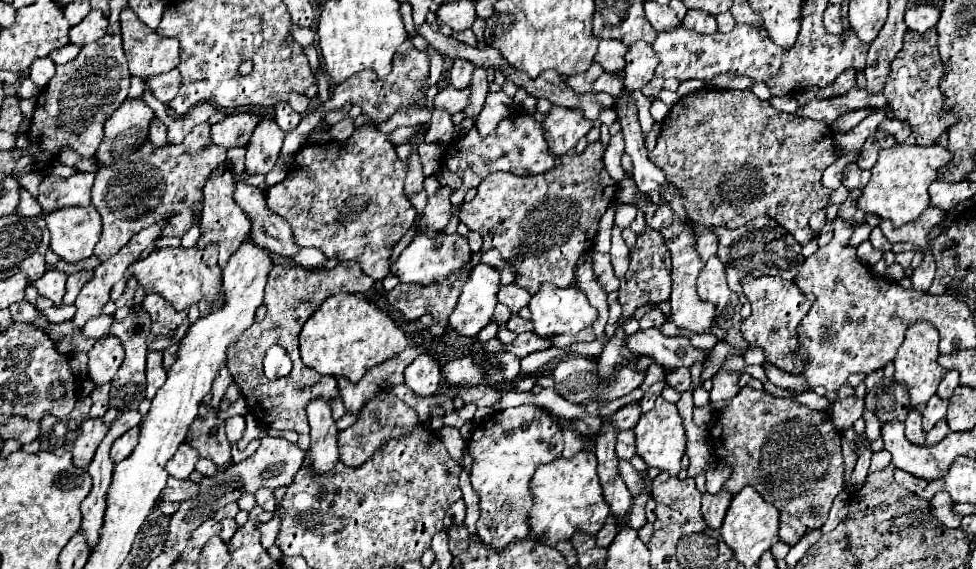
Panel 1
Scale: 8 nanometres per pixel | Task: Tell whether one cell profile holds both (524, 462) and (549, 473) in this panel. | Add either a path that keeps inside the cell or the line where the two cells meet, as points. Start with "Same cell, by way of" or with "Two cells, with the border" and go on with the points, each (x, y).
Two cells, with the border (530, 537), (530, 512), (534, 505), (530, 482), (534, 477), (534, 472), (540, 466), (549, 464), (561, 457)

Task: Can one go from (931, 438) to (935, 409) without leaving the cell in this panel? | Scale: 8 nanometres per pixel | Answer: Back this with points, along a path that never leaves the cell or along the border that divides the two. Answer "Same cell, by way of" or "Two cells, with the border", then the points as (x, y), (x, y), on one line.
Two cells, with the border (925, 433), (928, 433), (940, 420), (946, 419)

